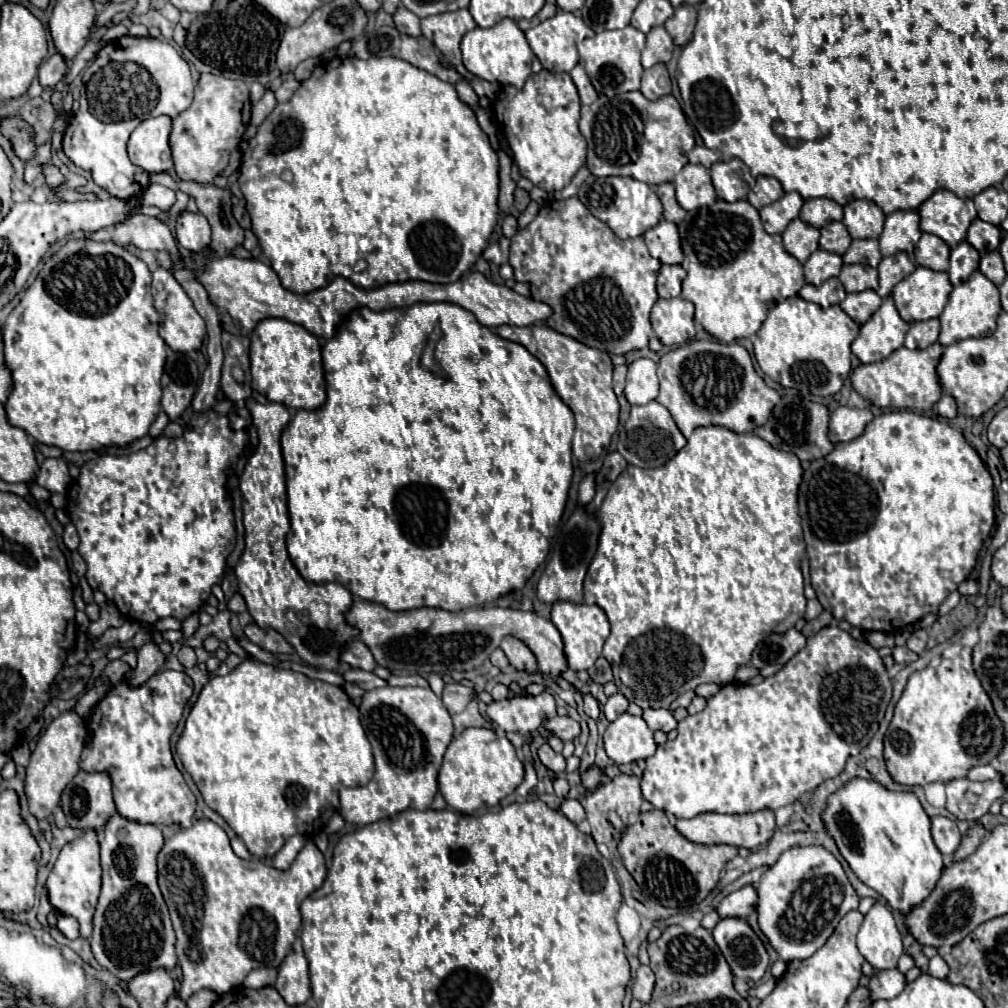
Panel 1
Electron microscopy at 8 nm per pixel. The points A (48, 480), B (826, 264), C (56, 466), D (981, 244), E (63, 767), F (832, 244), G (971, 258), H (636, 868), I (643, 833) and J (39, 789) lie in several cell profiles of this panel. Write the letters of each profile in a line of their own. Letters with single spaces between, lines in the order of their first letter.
A C
B
D
E J
F
G
H I

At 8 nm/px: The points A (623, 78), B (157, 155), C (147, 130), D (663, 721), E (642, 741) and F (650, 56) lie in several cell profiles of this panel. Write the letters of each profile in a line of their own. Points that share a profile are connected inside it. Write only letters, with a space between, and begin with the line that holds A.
A
B C
D
E
F

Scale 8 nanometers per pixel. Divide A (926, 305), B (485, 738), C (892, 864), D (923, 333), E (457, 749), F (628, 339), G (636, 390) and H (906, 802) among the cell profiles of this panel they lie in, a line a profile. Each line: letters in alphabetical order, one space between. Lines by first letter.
A
B E
C H
D
F
G

